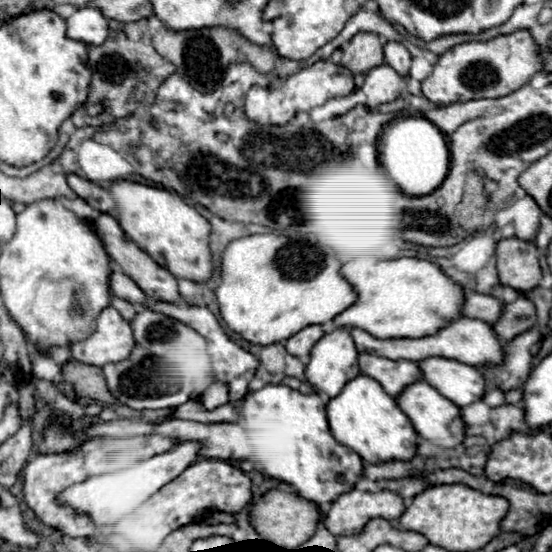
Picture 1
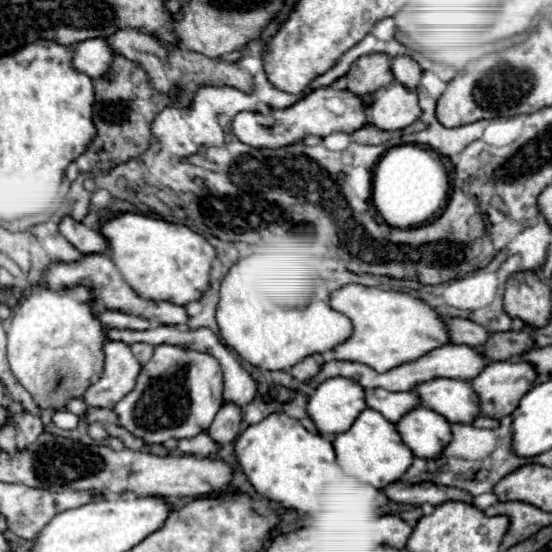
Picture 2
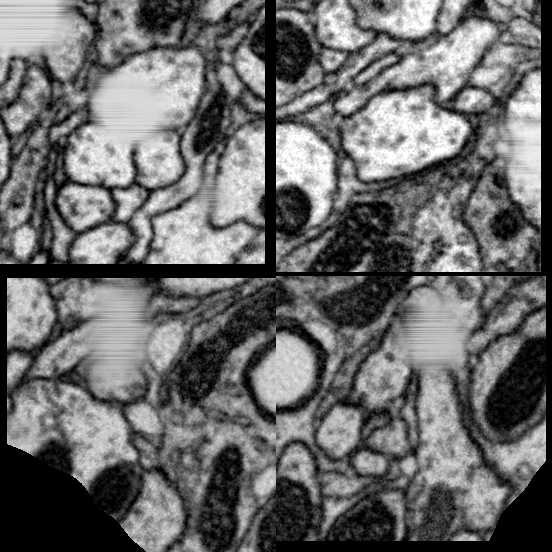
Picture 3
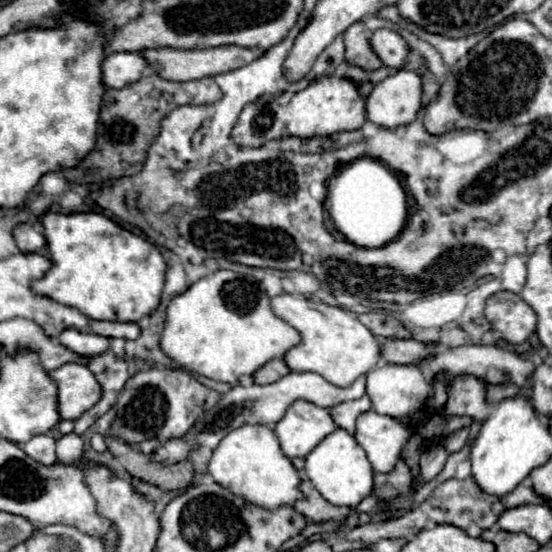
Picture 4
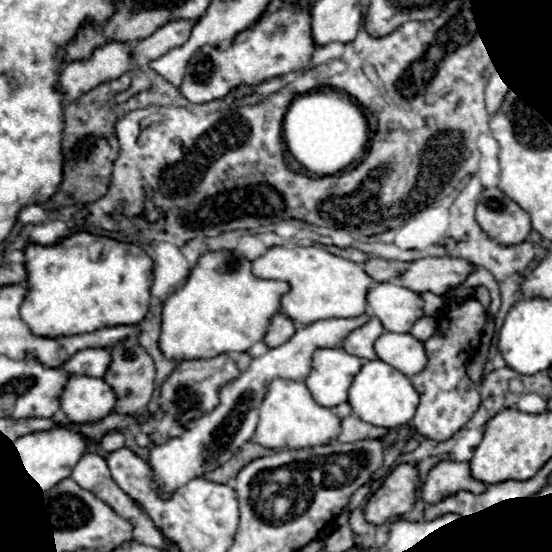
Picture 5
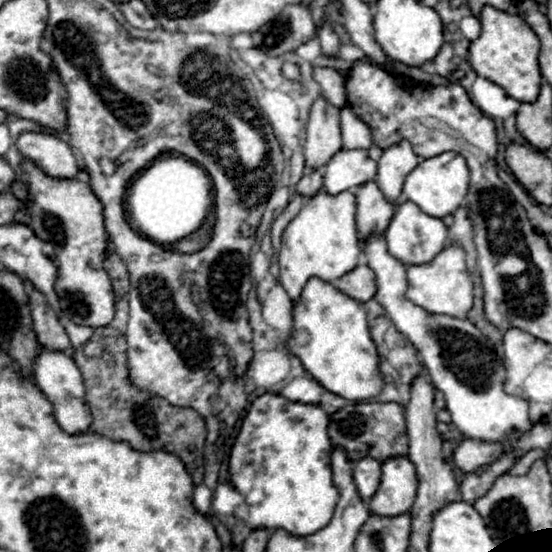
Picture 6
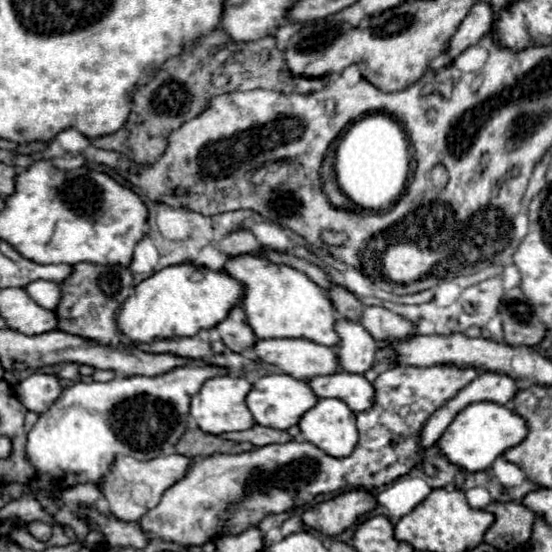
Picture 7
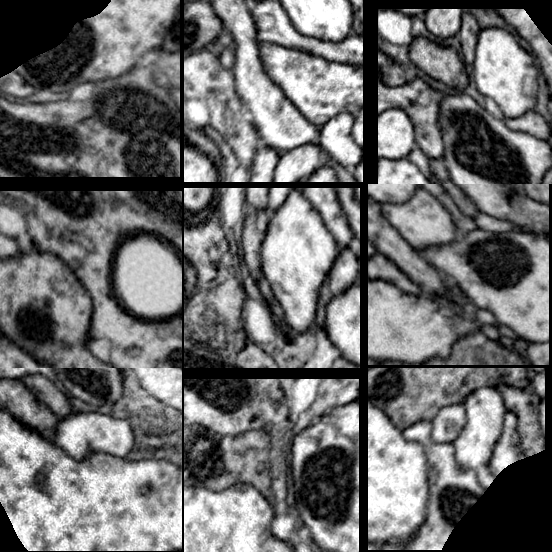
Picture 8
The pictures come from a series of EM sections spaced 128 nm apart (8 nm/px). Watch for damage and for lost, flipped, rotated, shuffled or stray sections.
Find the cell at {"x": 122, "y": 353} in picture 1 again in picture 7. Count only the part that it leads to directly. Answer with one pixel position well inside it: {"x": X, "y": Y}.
{"x": 19, "y": 311}

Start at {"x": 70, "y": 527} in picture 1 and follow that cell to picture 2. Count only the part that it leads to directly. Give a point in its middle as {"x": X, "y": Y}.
{"x": 27, "y": 511}

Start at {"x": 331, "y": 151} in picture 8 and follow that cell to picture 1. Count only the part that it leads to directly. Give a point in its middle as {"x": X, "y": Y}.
{"x": 437, "y": 420}

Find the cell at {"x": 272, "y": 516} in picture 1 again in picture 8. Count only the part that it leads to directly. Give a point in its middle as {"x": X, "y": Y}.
{"x": 447, "y": 65}

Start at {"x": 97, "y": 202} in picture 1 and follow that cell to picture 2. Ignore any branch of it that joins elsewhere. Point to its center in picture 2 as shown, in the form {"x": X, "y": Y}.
{"x": 86, "y": 241}

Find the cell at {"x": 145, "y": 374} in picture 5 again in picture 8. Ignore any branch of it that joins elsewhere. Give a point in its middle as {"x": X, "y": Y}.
{"x": 413, "y": 393}

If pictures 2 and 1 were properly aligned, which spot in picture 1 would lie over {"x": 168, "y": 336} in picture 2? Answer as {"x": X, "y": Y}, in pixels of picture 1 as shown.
{"x": 156, "y": 306}

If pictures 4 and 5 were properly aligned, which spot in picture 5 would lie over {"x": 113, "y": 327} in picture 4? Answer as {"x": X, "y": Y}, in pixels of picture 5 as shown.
{"x": 124, "y": 335}

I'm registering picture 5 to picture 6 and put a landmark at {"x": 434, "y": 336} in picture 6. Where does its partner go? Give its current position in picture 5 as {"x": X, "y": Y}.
{"x": 227, "y": 413}

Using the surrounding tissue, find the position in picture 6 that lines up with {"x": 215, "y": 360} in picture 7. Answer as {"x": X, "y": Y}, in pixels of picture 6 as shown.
{"x": 390, "y": 307}

